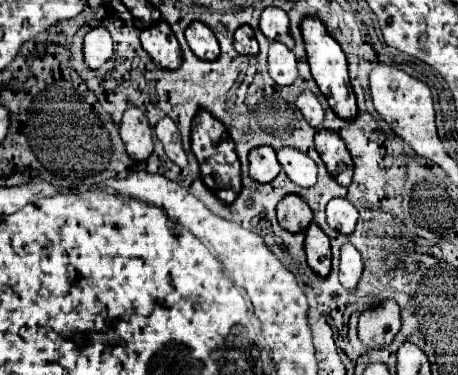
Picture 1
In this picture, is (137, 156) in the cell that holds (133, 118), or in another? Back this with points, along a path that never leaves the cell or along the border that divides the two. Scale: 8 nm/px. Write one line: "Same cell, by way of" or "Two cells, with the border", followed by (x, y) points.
Same cell, by way of (133, 137)

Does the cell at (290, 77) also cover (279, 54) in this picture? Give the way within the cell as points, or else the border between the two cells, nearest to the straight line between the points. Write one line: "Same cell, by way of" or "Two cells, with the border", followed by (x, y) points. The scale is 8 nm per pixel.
Same cell, by way of (284, 66)

